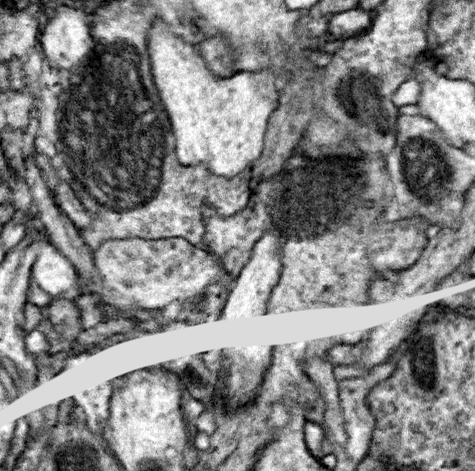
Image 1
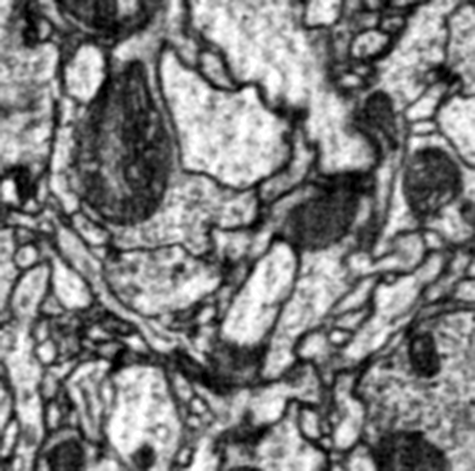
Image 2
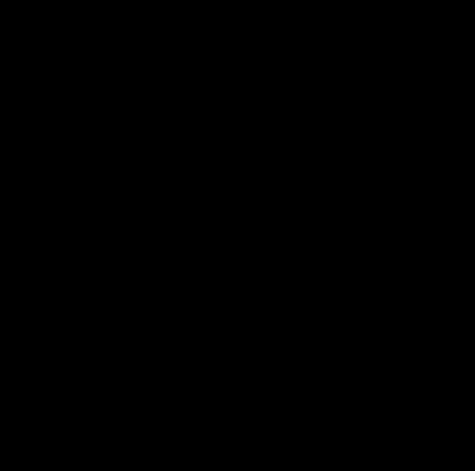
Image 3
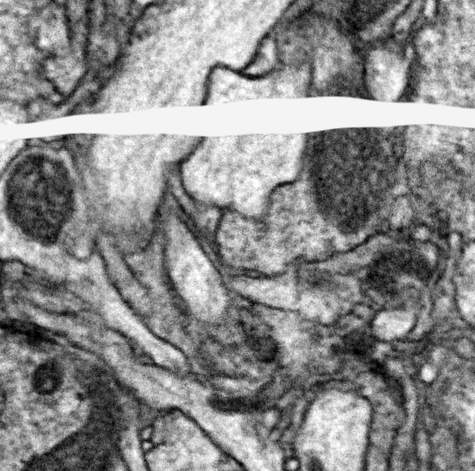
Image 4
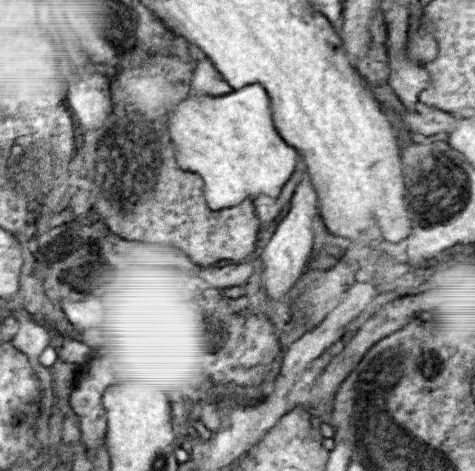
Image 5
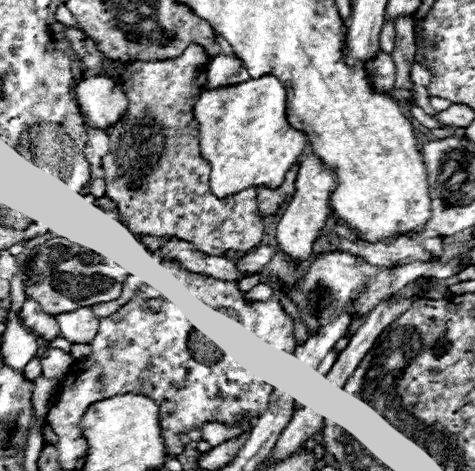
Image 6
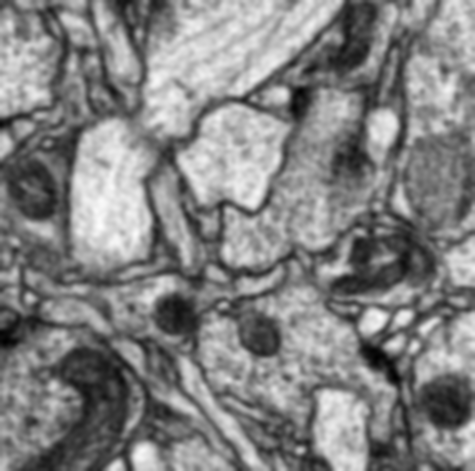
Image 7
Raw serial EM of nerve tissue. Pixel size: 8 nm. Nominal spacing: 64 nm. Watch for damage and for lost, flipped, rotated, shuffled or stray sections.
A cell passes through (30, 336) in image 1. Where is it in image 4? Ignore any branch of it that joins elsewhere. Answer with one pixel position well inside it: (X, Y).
(428, 373)

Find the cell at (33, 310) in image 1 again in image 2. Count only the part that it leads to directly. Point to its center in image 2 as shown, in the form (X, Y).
(43, 328)

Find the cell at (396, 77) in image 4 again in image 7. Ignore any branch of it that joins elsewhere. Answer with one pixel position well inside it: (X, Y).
(382, 127)

